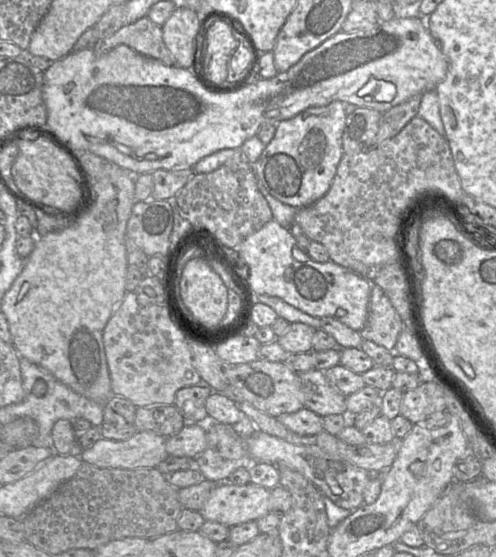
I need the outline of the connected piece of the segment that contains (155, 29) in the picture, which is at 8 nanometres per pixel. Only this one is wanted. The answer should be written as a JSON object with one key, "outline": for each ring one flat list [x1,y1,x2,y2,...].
{"outline":[[147,16,134,23,125,24,110,37,98,40,93,50,97,55,102,55,120,44,166,65,174,65,173,57,163,41,162,28]]}

